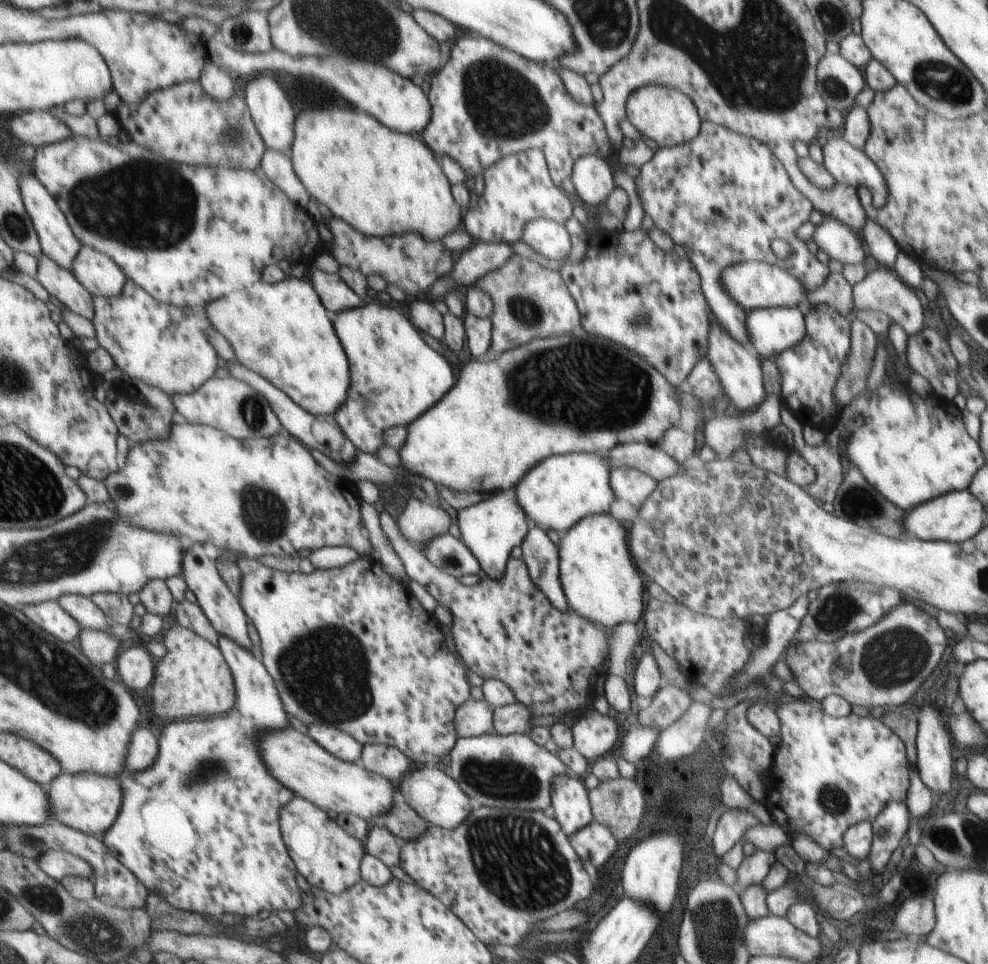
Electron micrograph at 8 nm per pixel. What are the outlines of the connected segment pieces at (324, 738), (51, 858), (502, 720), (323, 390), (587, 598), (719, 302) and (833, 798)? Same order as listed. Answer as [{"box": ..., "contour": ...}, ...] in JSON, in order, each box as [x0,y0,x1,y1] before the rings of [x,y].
[{"box":[309,724,363,763],"contour":[[[310,724],[309,733],[326,751],[337,758],[350,763],[355,762],[363,754],[363,746],[352,736],[336,726],[327,724]]]},{"box":[37,850,94,881],"contour":[[[46,850],[37,862],[44,873],[58,881],[70,876],[89,877],[91,880],[94,878],[92,865],[69,851]]]},{"box":[492,701,532,735],"contour":[[[515,701],[504,707],[494,707],[492,710],[493,733],[500,735],[527,733],[528,720],[532,717],[530,710],[521,701]]]},{"box":[204,278,349,416],"contour":[[[287,278],[275,284],[257,280],[246,286],[245,290],[239,289],[231,296],[221,297],[221,300],[209,303],[209,308],[204,309],[213,328],[229,342],[235,360],[264,376],[307,412],[334,416],[337,408],[347,400],[349,360],[345,358],[341,340],[335,334],[331,310],[323,304],[312,281],[302,279]]]},{"box":[558,512,643,630],"contour":[[[609,512],[586,516],[577,524],[561,534],[558,548],[558,564],[561,584],[566,600],[581,618],[587,618],[598,627],[605,630],[615,627],[621,622],[637,623],[643,608],[643,582],[635,568],[634,560],[627,550],[625,542],[625,528]]]},{"box":[634,121,811,346],"contour":[[[705,121],[691,140],[672,147],[658,148],[653,156],[640,166],[640,174],[635,178],[634,185],[645,216],[651,218],[656,229],[668,233],[677,246],[682,246],[695,266],[704,299],[718,323],[734,339],[748,346],[748,334],[744,327],[747,312],[720,286],[720,274],[725,267],[747,258],[745,254],[771,254],[773,238],[787,241],[791,246],[791,255],[796,250],[805,248],[805,242],[795,236],[795,230],[803,222],[807,222],[811,214],[811,203],[792,183],[780,159],[761,141]]]},{"box":[763,697,909,852],"contour":[[[808,697],[787,700],[787,702],[779,704],[779,706],[774,706],[774,710],[777,718],[779,718],[778,734],[781,736],[781,742],[773,749],[772,764],[769,766],[769,776],[766,779],[768,788],[766,789],[766,797],[763,804],[767,807],[772,824],[779,826],[788,836],[804,834],[826,850],[826,852],[830,852],[832,848],[843,848],[844,834],[853,824],[876,819],[876,816],[880,815],[881,808],[884,808],[885,803],[905,800],[905,792],[909,788],[909,770],[907,770],[905,746],[891,730],[888,730],[881,724],[879,719],[877,720],[877,718],[872,718],[871,716],[855,716],[852,713],[845,717],[831,717],[823,712],[819,701],[809,699]]]}]

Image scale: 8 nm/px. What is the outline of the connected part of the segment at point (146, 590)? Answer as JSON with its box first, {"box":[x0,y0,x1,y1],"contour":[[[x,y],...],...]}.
{"box":[138,580,174,621],"contour":[[[150,580],[138,595],[142,600],[141,604],[144,606],[145,612],[163,617],[166,621],[171,621],[174,612],[174,601],[165,580]]]}

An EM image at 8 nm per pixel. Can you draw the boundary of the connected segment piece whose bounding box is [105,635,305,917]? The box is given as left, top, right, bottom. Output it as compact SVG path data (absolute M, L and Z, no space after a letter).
M220 635L219 647L224 652L224 657L232 668L234 679L236 680L237 702L232 710L223 718L213 718L213 720L195 720L195 722L173 722L163 730L160 736L160 751L156 760L149 768L140 771L129 771L121 780L124 794L122 809L117 817L116 823L106 832L105 842L108 847L148 886L152 892L158 889L162 894L161 898L171 903L175 908L186 911L197 911L213 916L228 915L249 915L256 916L261 910L268 910L270 913L279 910L288 910L295 914L302 905L305 898L303 891L297 886L295 876L299 872L295 861L288 853L288 848L284 844L281 826L279 826L279 810L283 808L291 799L295 798L292 790L282 785L272 774L269 774L268 766L265 768L261 760L260 750L257 750L256 738L264 735L265 731L271 729L284 729L290 727L284 701L281 700L280 691L277 688L276 680L268 671L263 660L259 660L251 649L239 644L231 637Z

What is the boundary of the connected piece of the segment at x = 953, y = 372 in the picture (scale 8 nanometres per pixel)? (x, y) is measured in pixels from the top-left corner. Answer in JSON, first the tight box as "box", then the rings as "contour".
{"box":[905,328,963,400],"contour":[[[922,328],[917,334],[907,337],[905,352],[906,365],[912,372],[923,376],[930,383],[932,394],[937,398],[950,400],[963,390],[959,375],[959,365],[951,352],[948,340],[943,338],[937,329]]]}

